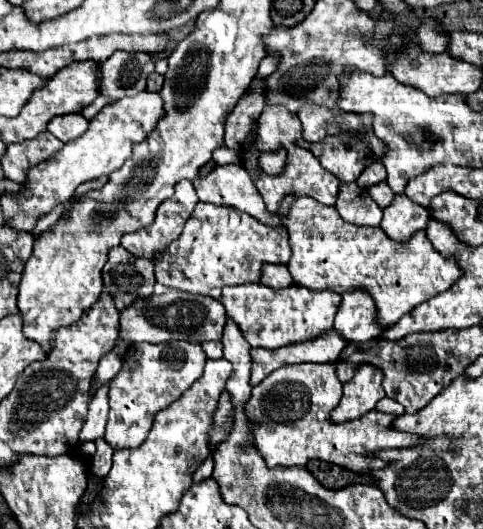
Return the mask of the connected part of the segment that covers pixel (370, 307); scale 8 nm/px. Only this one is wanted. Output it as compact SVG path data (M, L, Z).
M360 288L342 294L334 330L348 342L370 342L382 336L386 326L378 322L378 310L372 296Z

